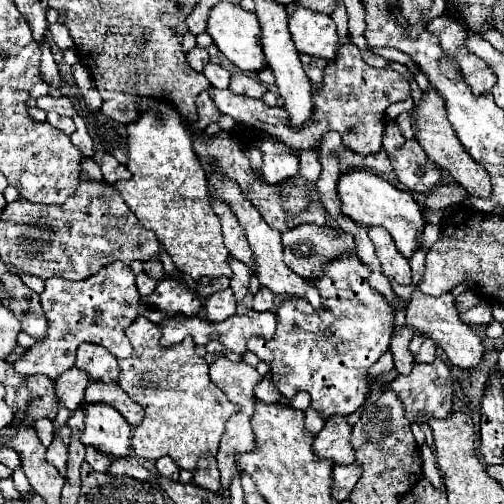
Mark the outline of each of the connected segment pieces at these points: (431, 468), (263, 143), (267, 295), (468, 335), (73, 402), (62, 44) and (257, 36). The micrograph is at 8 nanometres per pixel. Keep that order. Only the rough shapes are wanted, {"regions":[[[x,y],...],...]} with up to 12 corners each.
{"regions":[[[421,445],[423,475],[445,491],[441,471],[429,445]],[[257,133],[261,179],[283,183],[299,171],[299,157],[271,135]],[[261,287],[253,299],[255,311],[269,311],[275,295]],[[415,289],[407,323],[433,337],[453,367],[477,369],[485,345],[455,297]],[[71,367],[55,381],[61,405],[75,411],[89,377]],[[63,23],[49,25],[59,49],[71,49],[73,39]],[[211,9],[207,33],[239,69],[267,69],[255,13]]]}

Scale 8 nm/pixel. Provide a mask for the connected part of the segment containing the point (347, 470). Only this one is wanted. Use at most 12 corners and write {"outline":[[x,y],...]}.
{"outline":[[361,465],[333,467],[333,497],[349,499]]}

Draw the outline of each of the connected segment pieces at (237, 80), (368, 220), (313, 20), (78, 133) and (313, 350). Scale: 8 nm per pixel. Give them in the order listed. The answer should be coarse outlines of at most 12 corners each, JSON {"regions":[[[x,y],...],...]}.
{"regions":[[[233,73],[229,89],[237,95],[261,99],[267,87],[261,81]],[[365,171],[337,181],[341,211],[383,227],[407,259],[425,221],[405,191]],[[297,5],[289,33],[299,53],[335,59],[329,15]],[[77,115],[73,145],[83,157],[93,155],[93,143],[83,119]],[[355,253],[247,349],[323,419],[365,403],[395,315]]]}

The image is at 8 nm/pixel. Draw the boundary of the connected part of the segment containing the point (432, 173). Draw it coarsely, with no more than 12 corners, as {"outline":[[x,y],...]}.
{"outline":[[393,121],[383,149],[409,191],[425,193],[441,181],[437,163]]}

